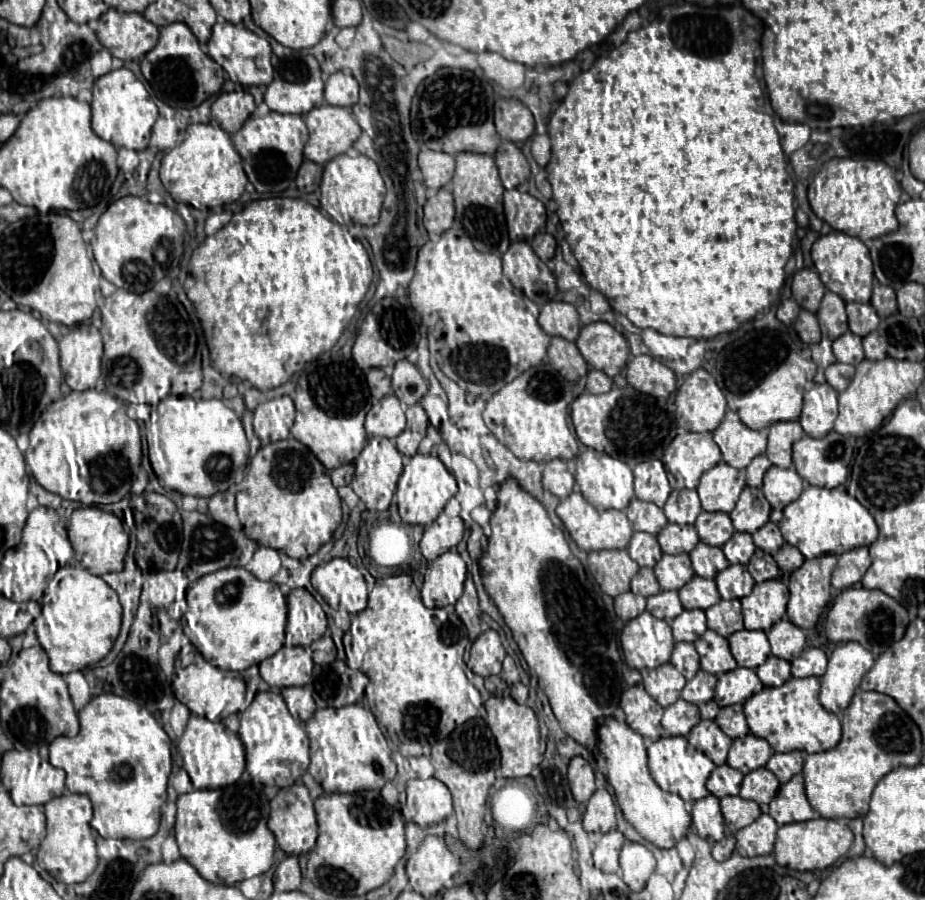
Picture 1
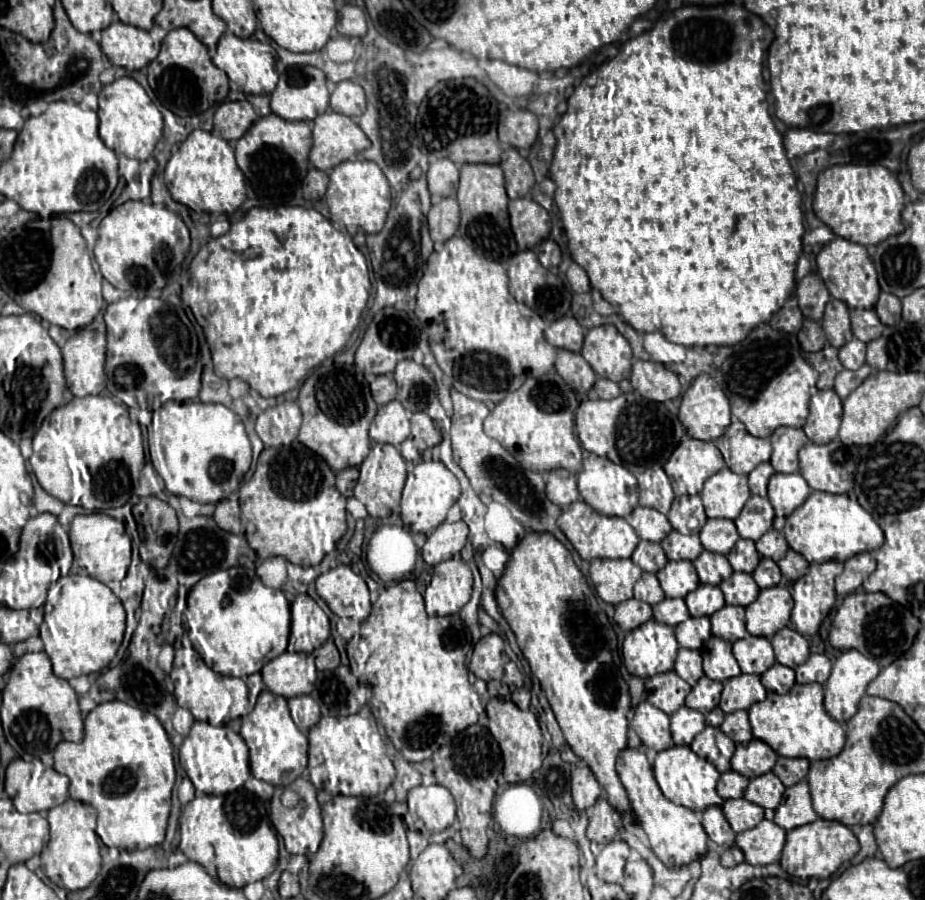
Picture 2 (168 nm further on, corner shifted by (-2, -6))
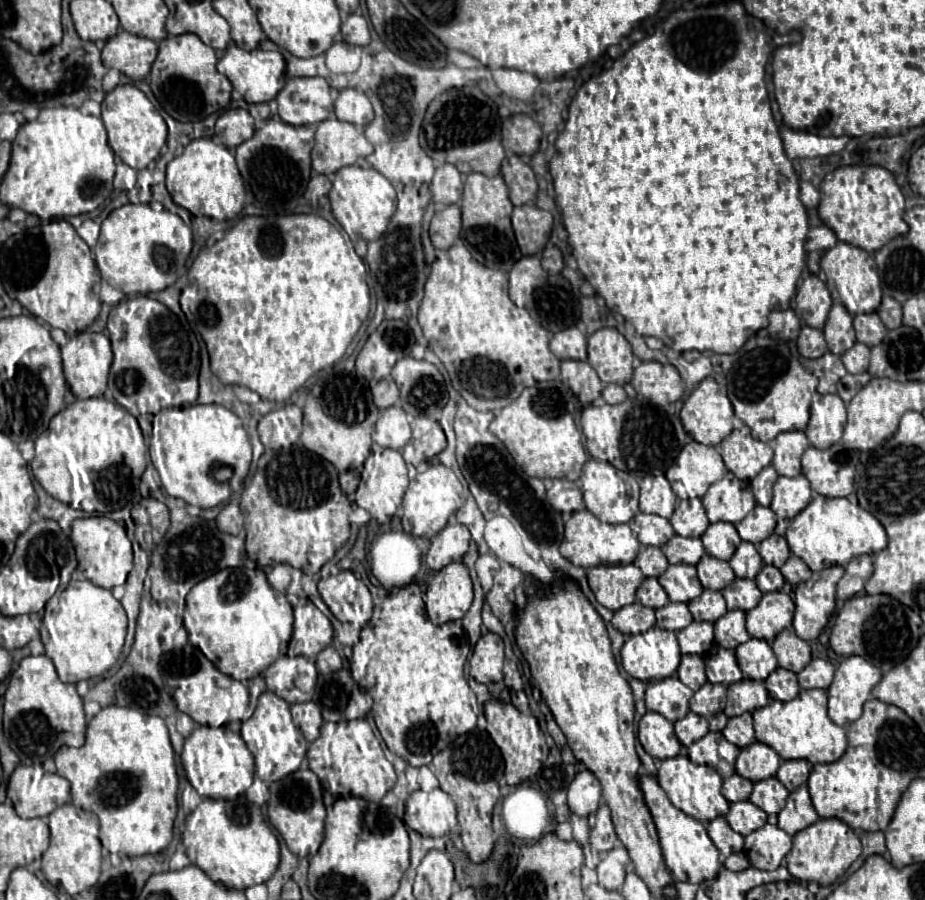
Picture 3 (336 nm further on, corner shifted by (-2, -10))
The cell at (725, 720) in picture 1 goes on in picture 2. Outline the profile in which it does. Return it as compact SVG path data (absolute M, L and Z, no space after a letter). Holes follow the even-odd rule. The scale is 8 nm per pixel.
M737 710L737 712L731 712L725 716L723 724L719 726L735 744L745 744L745 742L751 742L753 740L753 734L751 734L751 726L749 726L749 718L747 718L747 712L745 710Z

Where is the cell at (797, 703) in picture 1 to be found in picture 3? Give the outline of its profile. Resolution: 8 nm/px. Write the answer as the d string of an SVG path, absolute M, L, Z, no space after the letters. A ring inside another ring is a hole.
M801 690L799 696L789 702L773 700L767 706L755 710L753 720L755 720L755 738L771 746L783 760L805 758L813 764L835 762L843 756L847 748L845 730L827 716L825 690Z

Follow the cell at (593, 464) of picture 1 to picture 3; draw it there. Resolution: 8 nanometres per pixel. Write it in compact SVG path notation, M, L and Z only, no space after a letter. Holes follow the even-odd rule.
M589 460L587 464L583 464L583 474L579 480L581 480L585 508L591 514L595 514L603 524L629 524L629 528L633 530L633 516L641 512L641 508L639 508L641 480L639 478L631 476L629 472L613 468L609 462Z

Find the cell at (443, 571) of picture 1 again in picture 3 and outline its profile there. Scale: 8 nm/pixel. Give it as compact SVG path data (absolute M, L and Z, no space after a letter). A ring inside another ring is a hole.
M453 562L439 572L427 588L427 616L435 624L445 624L465 616L473 602L471 576L461 562Z

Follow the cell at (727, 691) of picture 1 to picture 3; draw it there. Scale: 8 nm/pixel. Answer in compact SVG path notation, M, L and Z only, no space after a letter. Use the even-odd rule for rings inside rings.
M743 678L741 682L735 682L729 686L725 714L729 718L733 718L737 714L763 708L767 702L769 702L769 692L767 692L765 684L759 680Z

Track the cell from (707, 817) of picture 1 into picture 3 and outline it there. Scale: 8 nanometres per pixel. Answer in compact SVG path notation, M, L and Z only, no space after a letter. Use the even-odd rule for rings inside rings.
M723 816L711 820L707 832L723 856L743 850L743 836L733 832L733 828L727 824L727 820Z

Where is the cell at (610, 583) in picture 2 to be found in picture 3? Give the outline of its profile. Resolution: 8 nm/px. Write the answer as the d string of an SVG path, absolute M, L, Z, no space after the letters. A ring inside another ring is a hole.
M633 564L595 566L587 570L589 588L593 590L597 602L613 612L635 602L635 590L643 582L643 578L649 576L641 574L641 570Z

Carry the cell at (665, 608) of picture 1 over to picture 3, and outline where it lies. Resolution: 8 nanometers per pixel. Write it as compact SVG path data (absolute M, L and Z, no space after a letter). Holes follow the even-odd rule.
M669 602L667 606L657 610L657 626L663 630L673 630L679 632L685 626L693 622L691 612L687 610L687 604L683 602Z

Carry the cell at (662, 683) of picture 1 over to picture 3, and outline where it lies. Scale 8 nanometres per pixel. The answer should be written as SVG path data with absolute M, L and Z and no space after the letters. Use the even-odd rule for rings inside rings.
M669 676L647 686L645 702L647 710L665 716L669 722L677 722L689 712L691 696L691 688L687 688L677 676Z

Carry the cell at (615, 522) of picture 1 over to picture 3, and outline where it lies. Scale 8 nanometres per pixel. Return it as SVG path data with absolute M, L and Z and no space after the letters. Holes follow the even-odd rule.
M577 510L565 524L565 538L561 542L561 554L575 566L593 568L599 564L631 564L641 544L629 524L603 524L589 510Z

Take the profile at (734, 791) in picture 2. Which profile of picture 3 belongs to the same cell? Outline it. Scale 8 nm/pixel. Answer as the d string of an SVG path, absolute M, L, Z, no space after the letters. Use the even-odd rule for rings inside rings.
M733 774L733 776L723 780L723 790L721 792L729 802L741 802L741 800L749 798L751 790L753 790L753 782L751 780L741 778L739 774Z

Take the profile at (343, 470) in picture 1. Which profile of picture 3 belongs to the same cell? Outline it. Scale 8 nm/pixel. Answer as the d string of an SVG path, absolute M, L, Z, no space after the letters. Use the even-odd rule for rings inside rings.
M347 470L347 472L341 472L339 474L339 482L341 482L341 490L353 498L357 486L359 486L359 472L357 470Z

